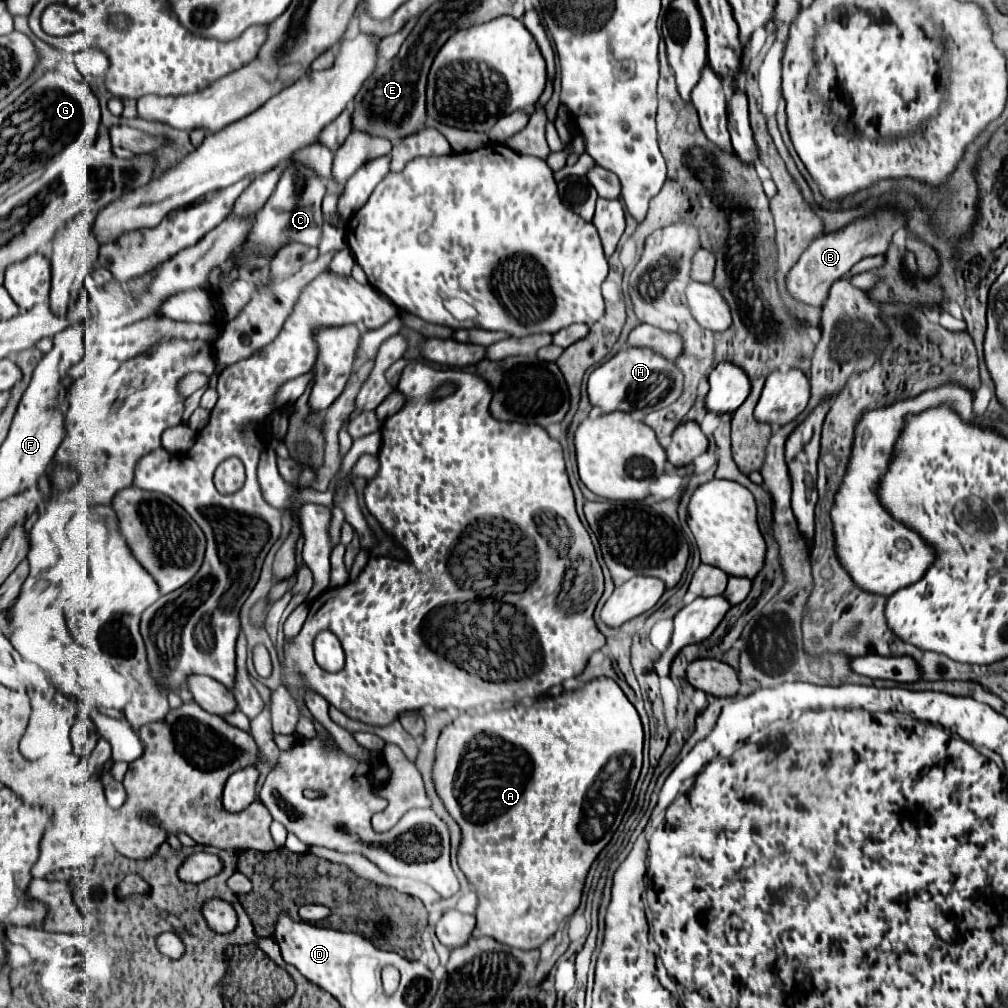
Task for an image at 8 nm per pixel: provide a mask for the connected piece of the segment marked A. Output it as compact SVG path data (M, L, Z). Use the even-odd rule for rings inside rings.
M597 677L575 691L563 691L559 695L535 701L531 707L515 705L509 709L495 709L483 715L463 713L453 723L441 729L433 779L437 785L437 793L443 799L447 811L459 823L463 831L463 843L459 849L457 861L459 861L461 871L465 873L465 877L477 889L477 895L479 895L479 907L475 913L477 927L473 931L473 937L487 935L509 947L539 949L559 929L561 921L565 921L579 907L589 867L595 861L595 857L601 853L601 849L611 841L613 833L619 827L623 813L627 811L631 803L633 789L641 773L641 765L643 765L643 725L641 725L639 713L631 705L631 701L625 697L621 687L609 677ZM609 761L611 761L611 777L609 775L603 777L601 771Z

